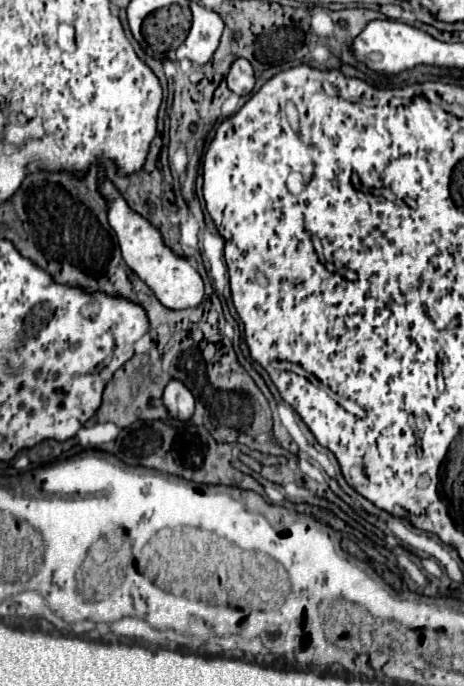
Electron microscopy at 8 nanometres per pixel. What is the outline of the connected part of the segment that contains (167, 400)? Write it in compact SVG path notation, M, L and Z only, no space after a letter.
M180 380L168 382L162 400L170 416L176 420L188 420L194 414L194 396Z

